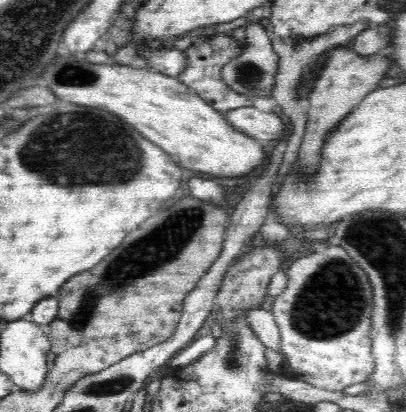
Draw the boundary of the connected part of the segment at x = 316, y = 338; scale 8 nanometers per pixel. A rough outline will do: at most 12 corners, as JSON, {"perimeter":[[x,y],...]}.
{"perimeter":[[305,242],[271,313],[282,364],[330,392],[367,380],[374,291]]}

